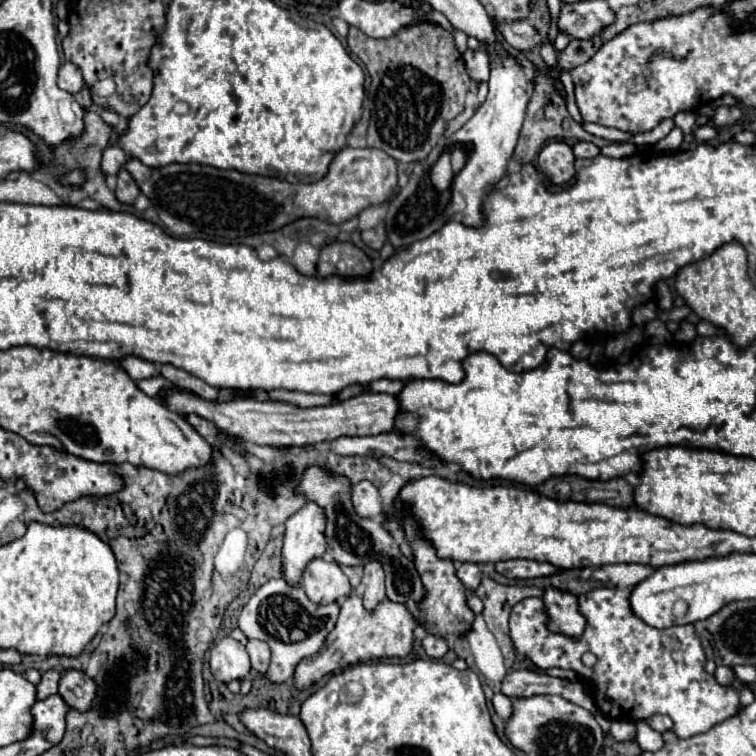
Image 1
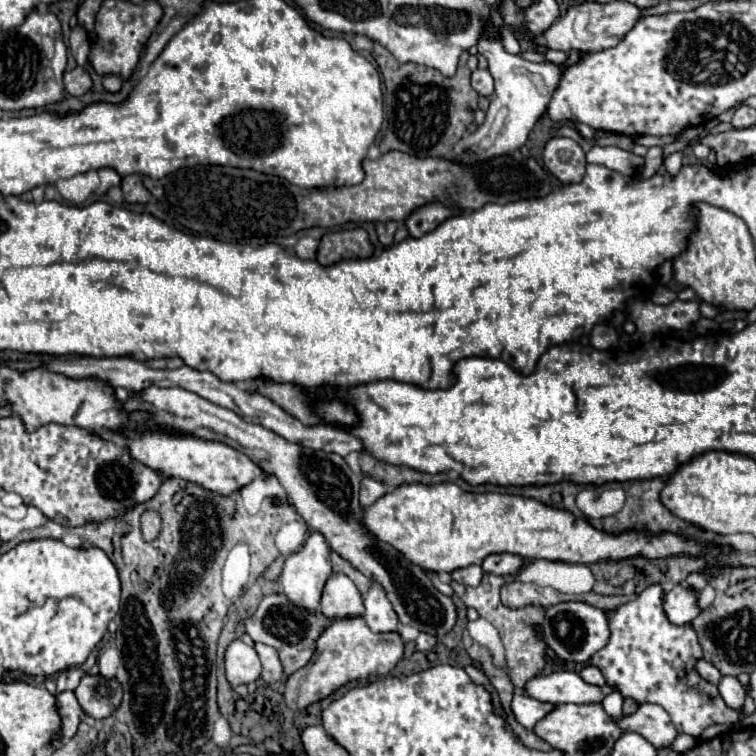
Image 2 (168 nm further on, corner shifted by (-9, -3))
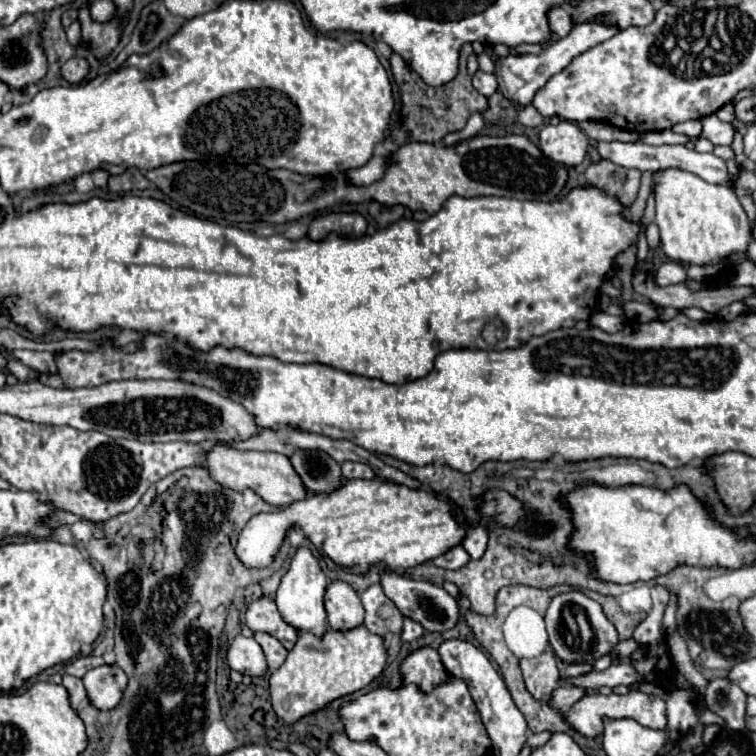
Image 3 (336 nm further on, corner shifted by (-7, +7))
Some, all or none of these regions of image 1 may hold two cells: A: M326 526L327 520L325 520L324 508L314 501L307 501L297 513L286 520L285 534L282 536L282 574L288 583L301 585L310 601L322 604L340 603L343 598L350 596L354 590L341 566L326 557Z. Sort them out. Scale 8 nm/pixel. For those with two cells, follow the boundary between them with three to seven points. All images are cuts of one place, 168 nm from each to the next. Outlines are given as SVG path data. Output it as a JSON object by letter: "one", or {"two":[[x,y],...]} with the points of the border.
{"A":{"two":[[325,557],[315,556],[312,558],[303,568],[299,583]]}}

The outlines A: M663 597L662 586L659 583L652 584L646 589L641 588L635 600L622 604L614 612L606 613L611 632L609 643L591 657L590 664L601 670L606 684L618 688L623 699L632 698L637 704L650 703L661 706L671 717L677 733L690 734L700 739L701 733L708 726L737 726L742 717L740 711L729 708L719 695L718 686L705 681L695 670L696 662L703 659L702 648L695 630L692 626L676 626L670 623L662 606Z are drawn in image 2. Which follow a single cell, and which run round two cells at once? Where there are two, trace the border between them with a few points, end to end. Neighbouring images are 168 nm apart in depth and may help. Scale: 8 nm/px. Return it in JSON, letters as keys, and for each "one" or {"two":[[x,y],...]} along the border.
{"A":"one"}

